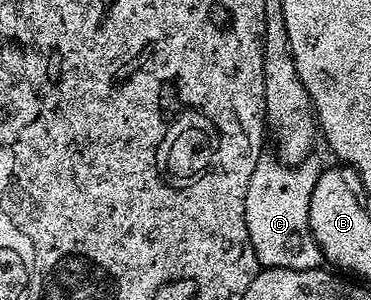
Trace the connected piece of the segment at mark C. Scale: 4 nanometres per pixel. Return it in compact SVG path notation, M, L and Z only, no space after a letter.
M271 155L260 157L253 175L249 175L249 191L245 191L245 227L260 266L268 269L317 269L324 264L321 247L313 239L309 227L309 199L321 165L308 159L300 165L284 165Z

